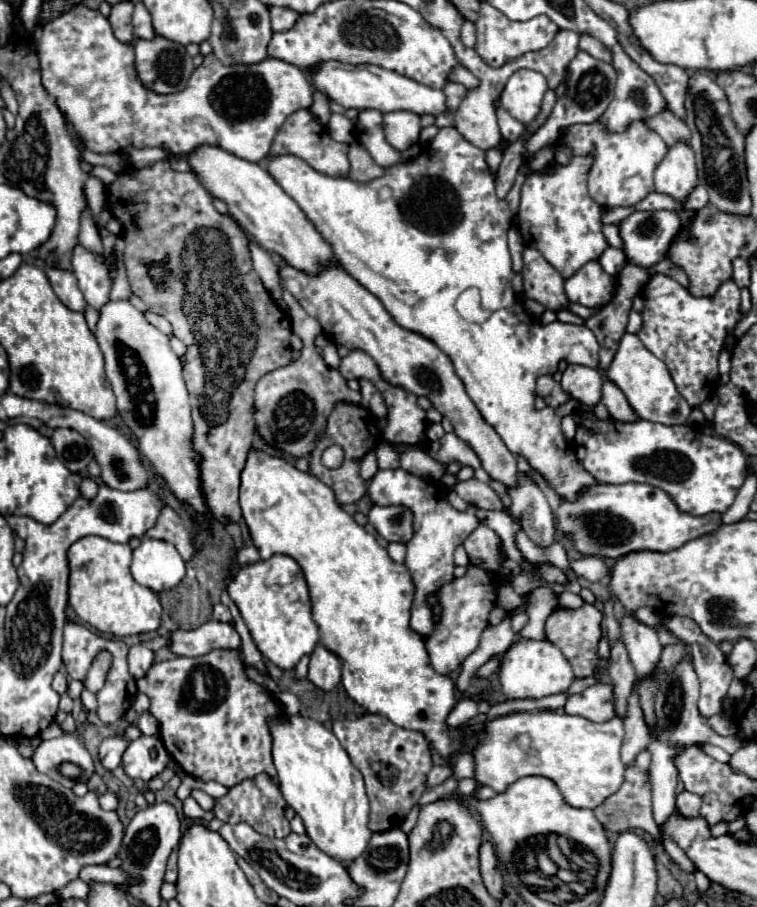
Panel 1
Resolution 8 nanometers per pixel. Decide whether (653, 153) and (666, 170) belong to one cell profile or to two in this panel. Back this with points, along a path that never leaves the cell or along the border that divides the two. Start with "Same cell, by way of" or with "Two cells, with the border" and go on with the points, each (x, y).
Two cells, with the border (654, 190), (654, 172), (657, 168), (657, 165), (659, 165), (659, 163), (665, 158), (665, 155), (667, 155), (668, 148)

